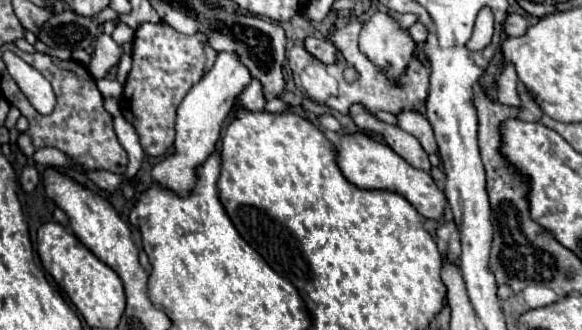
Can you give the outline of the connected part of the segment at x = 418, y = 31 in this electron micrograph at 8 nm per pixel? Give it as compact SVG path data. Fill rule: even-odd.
M416 21L408 31L410 31L410 37L412 37L416 43L424 43L424 41L428 39L428 29L426 29L426 25L420 23L420 21Z

